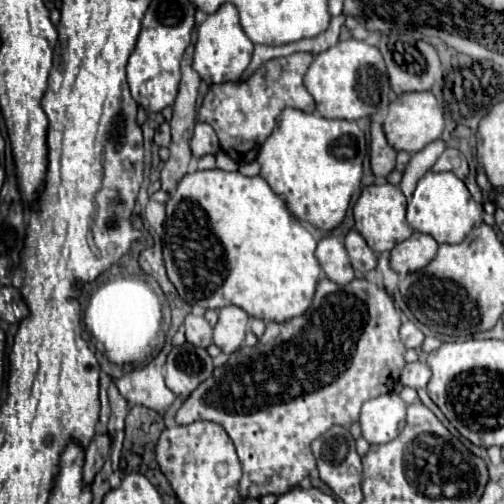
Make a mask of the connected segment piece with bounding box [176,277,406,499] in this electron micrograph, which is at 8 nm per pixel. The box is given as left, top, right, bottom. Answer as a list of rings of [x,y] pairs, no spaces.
[[[322,277],[306,313],[286,323],[270,321],[266,333],[254,347],[240,347],[234,351],[226,365],[214,369],[214,375],[198,385],[198,389],[182,403],[176,413],[176,423],[188,425],[194,421],[212,421],[226,429],[242,465],[240,497],[258,499],[268,493],[282,495],[300,485],[316,467],[310,451],[310,443],[316,437],[332,425],[350,427],[358,421],[364,401],[394,389],[396,379],[406,365],[406,347],[400,341],[398,329],[400,315],[392,297],[384,289],[366,279],[354,279],[348,285],[338,285]]]

